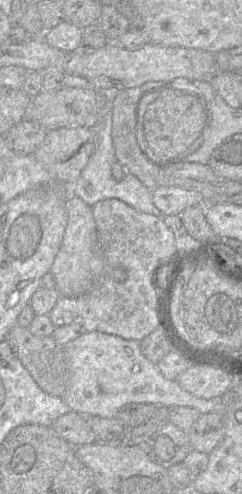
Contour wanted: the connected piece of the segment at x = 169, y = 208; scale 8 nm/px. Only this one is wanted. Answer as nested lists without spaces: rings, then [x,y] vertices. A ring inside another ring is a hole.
[[[162,186],[152,190],[154,205],[162,216],[180,215],[185,209],[203,204],[200,192],[177,186]]]

